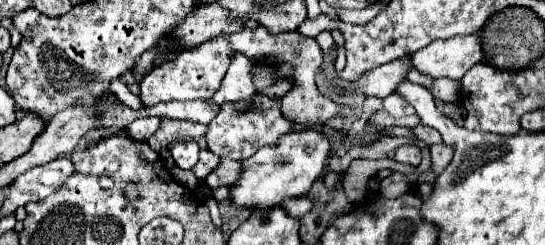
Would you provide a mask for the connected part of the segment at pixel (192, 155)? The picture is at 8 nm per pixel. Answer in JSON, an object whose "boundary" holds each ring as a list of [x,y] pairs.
{"boundary":[[[179,141],[171,147],[175,165],[181,169],[191,169],[199,159],[199,145],[195,141]]]}

